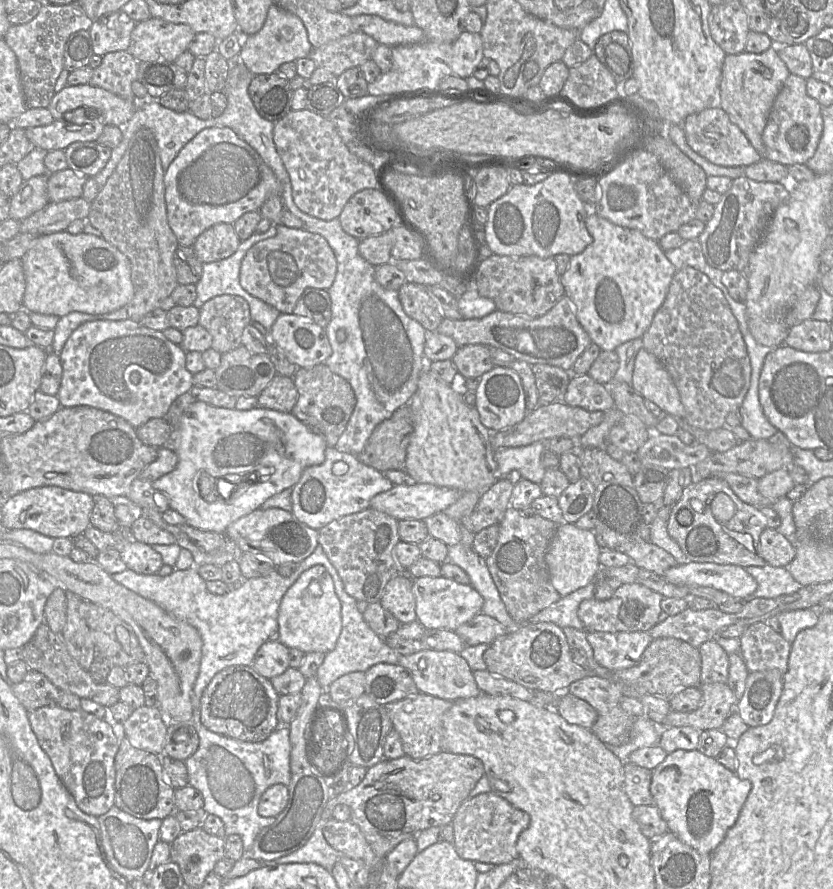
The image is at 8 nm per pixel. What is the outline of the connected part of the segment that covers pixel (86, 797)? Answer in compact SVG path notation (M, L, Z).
M44 706L28 713L38 744L49 756L57 776L84 813L100 816L115 804L115 756L119 741L103 719L82 709Z

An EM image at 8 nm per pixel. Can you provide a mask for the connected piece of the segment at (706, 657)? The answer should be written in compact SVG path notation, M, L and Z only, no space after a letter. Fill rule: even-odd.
M715 639L703 643L701 655L701 684L727 683L729 677L729 657Z

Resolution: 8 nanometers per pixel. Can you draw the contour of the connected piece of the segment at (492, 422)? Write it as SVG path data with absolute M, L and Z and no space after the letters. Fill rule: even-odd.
M495 366L480 378L475 407L482 424L491 432L520 423L527 415L527 400L520 376L508 366Z

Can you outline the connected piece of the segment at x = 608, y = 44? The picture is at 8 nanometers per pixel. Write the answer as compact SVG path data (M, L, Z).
M614 30L602 35L593 54L609 70L616 83L625 83L633 77L633 55L626 32Z

